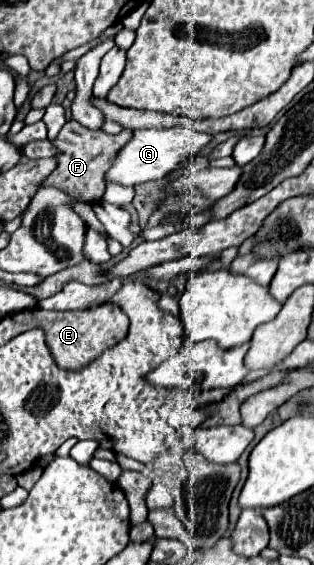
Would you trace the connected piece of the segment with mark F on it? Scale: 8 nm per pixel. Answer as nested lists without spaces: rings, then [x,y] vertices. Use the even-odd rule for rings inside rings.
[[[67,120],[61,132],[57,134],[57,138],[51,140],[51,144],[57,148],[55,154],[57,168],[41,182],[41,186],[59,188],[77,202],[89,202],[89,204],[99,202],[105,194],[105,182],[101,180],[101,172],[109,168],[109,160],[113,158],[113,152],[117,152],[117,148],[121,148],[125,142],[129,142],[129,136],[131,130],[123,130],[121,134],[111,136],[101,130],[93,132],[75,120]]]

